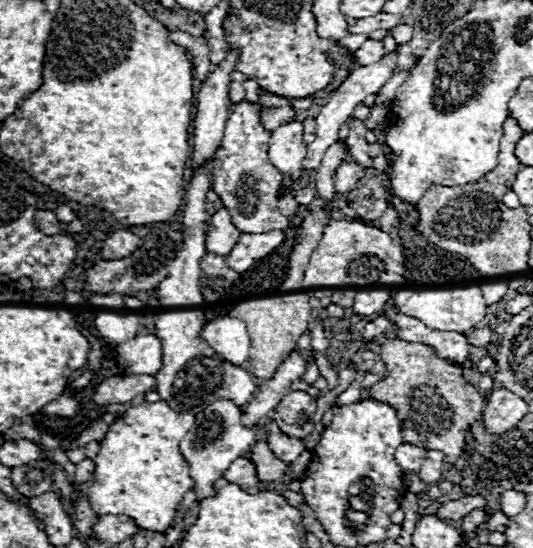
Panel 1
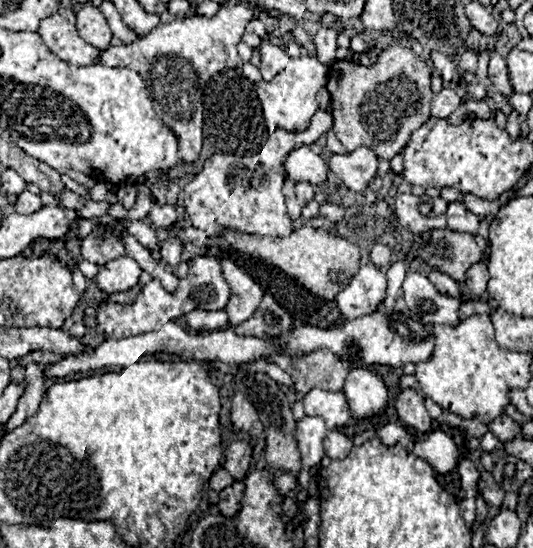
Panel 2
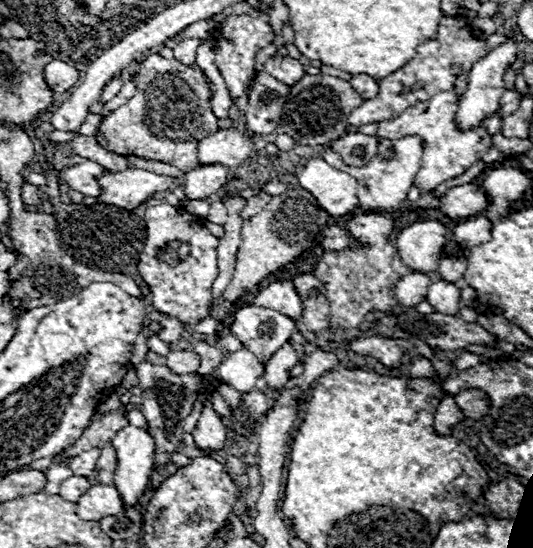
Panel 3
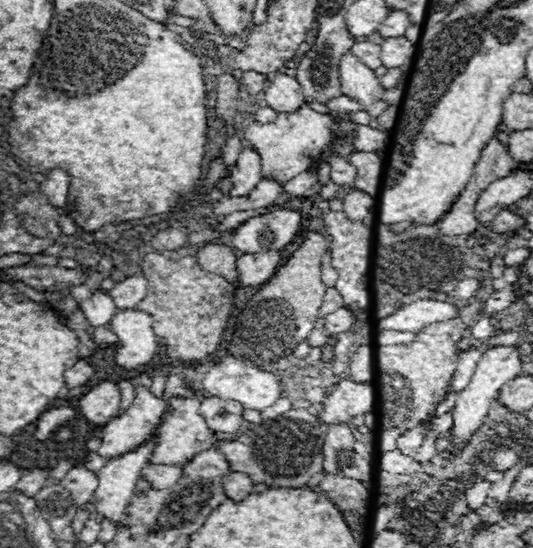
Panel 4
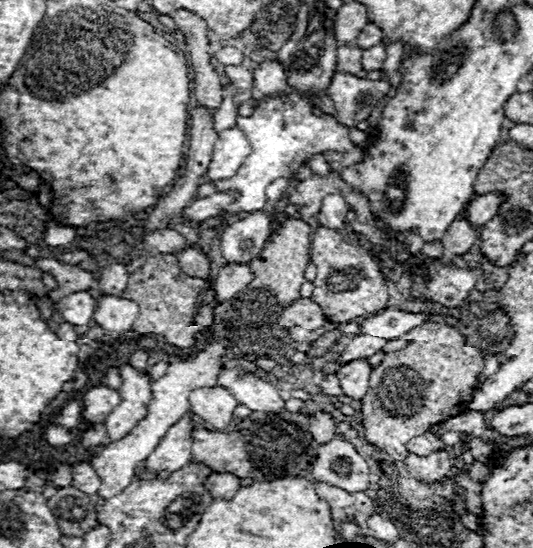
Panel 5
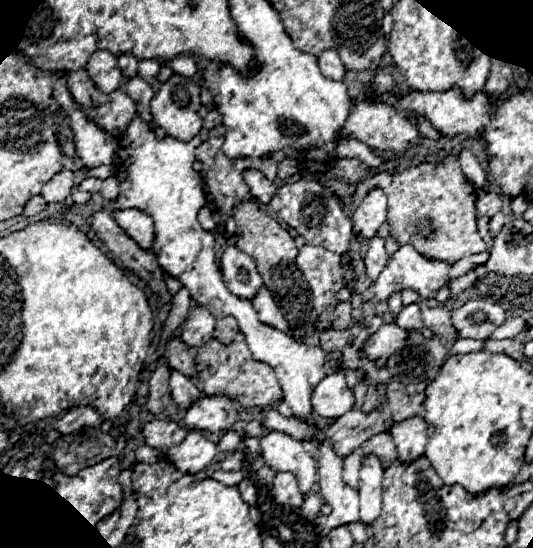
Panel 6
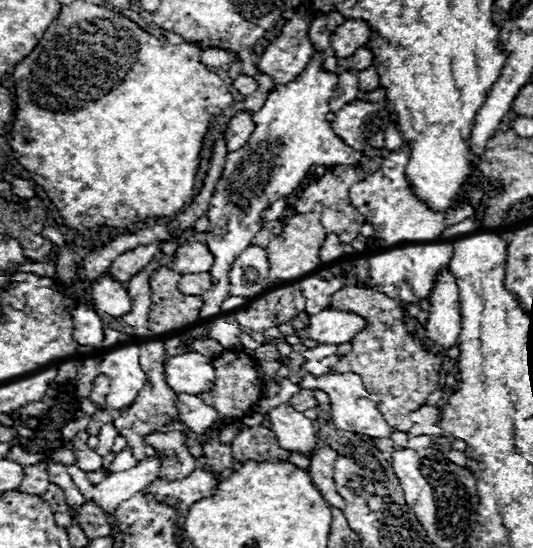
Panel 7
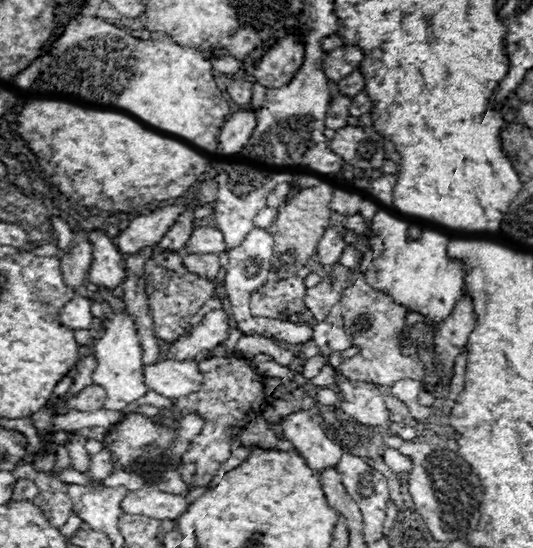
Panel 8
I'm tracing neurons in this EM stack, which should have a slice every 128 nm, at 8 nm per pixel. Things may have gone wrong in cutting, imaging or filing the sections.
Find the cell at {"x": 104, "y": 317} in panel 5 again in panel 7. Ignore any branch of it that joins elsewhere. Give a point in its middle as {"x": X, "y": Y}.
{"x": 112, "y": 299}

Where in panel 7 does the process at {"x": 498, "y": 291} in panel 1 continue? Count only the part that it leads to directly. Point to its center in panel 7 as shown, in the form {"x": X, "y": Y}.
{"x": 333, "y": 327}

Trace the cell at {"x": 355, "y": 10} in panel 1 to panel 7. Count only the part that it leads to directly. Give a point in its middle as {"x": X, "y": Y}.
{"x": 345, "y": 41}

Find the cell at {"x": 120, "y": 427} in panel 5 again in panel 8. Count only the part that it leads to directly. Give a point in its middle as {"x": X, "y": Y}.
{"x": 120, "y": 359}

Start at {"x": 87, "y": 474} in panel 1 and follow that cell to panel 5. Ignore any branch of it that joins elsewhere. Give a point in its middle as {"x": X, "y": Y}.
{"x": 99, "y": 538}

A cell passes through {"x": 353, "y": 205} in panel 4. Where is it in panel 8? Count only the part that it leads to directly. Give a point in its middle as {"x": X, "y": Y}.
{"x": 331, "y": 247}

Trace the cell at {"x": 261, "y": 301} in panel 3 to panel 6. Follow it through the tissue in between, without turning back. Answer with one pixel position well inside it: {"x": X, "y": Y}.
{"x": 264, "y": 301}

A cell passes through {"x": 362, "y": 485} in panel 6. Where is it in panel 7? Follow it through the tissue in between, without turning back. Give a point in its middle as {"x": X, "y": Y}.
{"x": 119, "y": 486}

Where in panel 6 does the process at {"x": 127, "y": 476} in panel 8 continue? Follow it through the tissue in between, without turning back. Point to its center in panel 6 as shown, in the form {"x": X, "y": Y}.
{"x": 343, "y": 500}

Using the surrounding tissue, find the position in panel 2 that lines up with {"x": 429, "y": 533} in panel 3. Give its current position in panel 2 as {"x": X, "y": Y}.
{"x": 93, "y": 518}

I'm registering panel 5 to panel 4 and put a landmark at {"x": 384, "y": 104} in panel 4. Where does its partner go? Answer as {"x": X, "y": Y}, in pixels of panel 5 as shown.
{"x": 366, "y": 102}

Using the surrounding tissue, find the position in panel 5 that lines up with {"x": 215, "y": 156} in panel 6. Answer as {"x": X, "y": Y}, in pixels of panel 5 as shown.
{"x": 332, "y": 168}

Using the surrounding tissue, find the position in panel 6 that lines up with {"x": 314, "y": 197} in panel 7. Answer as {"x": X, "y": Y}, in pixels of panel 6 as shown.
{"x": 218, "y": 185}

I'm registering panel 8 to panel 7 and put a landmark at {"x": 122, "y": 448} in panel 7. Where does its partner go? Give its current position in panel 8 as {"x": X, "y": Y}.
{"x": 116, "y": 457}

